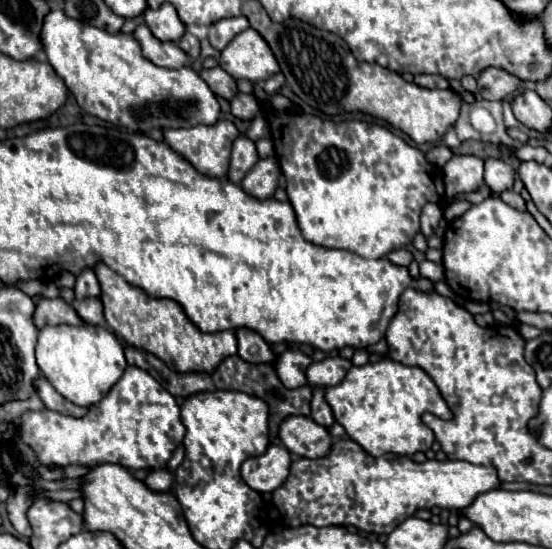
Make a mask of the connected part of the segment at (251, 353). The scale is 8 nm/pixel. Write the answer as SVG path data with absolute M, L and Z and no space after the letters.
M237 328L235 330L237 342L239 342L239 356L247 362L275 362L275 354L271 352L269 344L253 330L249 328Z

